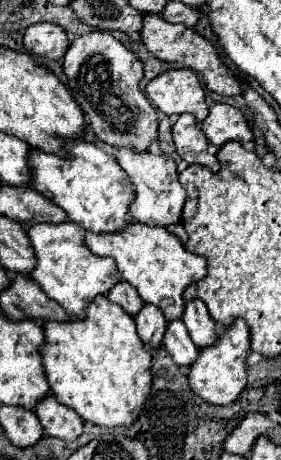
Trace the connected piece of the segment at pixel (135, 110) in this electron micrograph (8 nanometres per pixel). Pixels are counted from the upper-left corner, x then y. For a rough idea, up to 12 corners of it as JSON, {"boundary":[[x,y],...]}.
{"boundary":[[108,32],[64,54],[94,134],[150,152],[158,114],[140,58]]}

